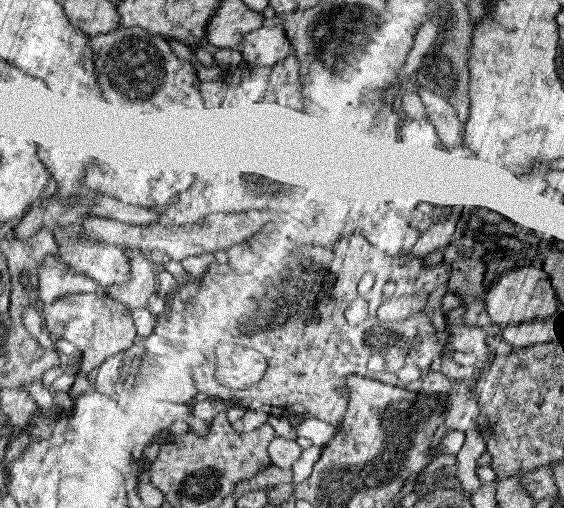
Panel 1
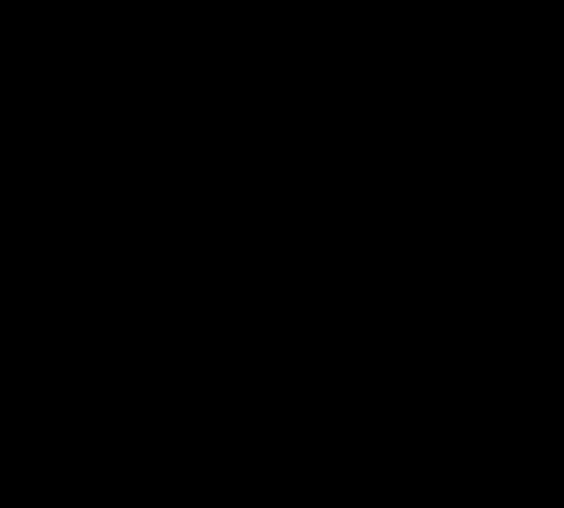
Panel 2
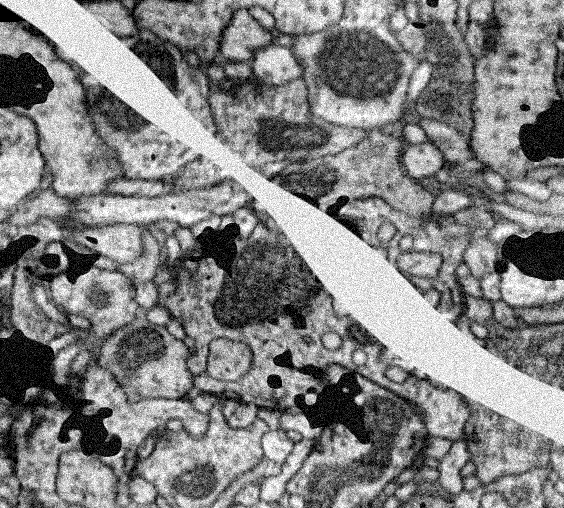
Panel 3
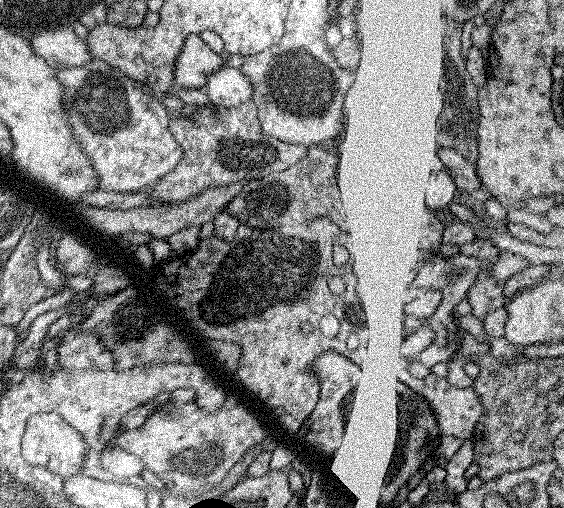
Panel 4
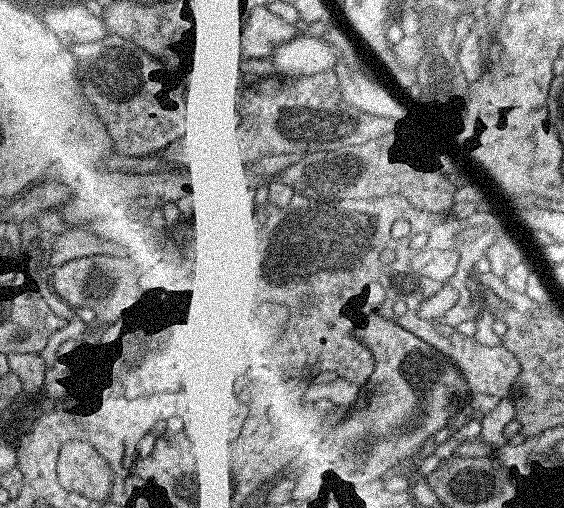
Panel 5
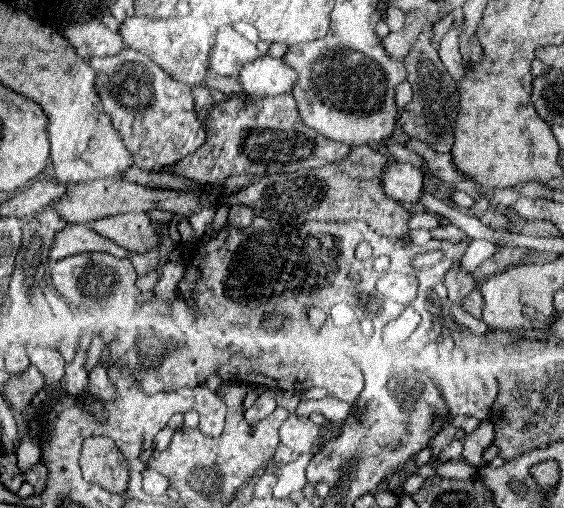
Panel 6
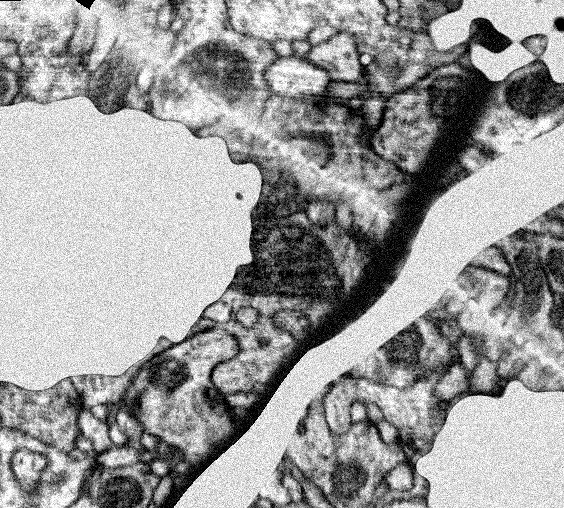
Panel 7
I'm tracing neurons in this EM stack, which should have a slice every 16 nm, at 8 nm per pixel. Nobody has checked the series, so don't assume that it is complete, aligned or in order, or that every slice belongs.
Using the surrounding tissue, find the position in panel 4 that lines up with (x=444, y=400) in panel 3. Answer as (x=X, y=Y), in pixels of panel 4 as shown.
(x=459, y=398)

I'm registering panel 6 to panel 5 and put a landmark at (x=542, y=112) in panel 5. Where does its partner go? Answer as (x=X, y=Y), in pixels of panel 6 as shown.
(x=529, y=109)

